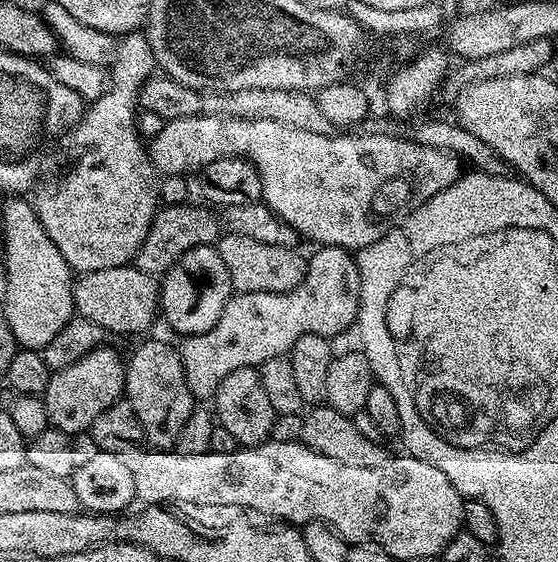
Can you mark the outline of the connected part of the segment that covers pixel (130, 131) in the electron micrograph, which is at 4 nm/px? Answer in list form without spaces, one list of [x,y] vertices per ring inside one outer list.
[[[144,30],[129,31],[120,36],[115,49],[115,61],[107,71],[105,92],[84,108],[80,121],[72,128],[73,164],[63,168],[58,175],[49,175],[46,179],[44,176],[36,184],[37,196],[32,196],[31,202],[37,209],[39,221],[43,221],[47,237],[55,241],[59,253],[63,253],[74,272],[115,269],[132,264],[138,249],[143,245],[143,237],[147,237],[147,229],[159,210],[159,187],[155,179],[153,183],[155,168],[149,162],[146,144],[136,129],[136,114],[139,110],[137,90],[154,74],[156,67],[149,36]]]

